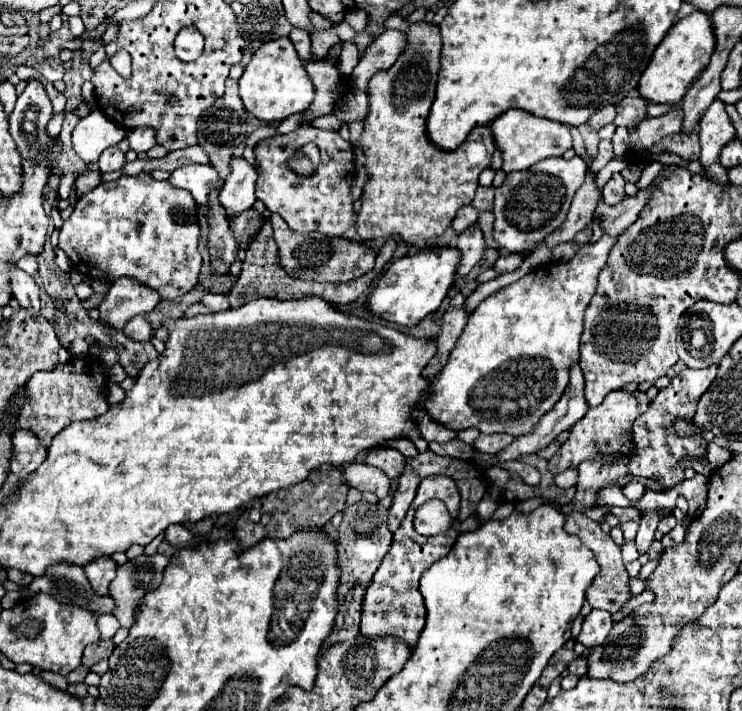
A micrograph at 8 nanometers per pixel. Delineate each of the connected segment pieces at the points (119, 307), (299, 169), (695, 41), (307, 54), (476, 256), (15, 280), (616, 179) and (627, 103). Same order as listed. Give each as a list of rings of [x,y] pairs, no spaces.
[[[118,277],[100,303],[100,319],[114,329],[122,329],[132,317],[152,311],[158,303],[160,295],[156,289],[130,281],[130,277]]]
[[[296,151],[292,157],[290,157],[290,169],[294,171],[294,173],[298,173],[298,175],[312,175],[314,173],[314,165],[312,165],[312,161],[308,159],[308,155],[304,155],[302,151]]]
[[[694,11],[692,15],[680,19],[658,45],[648,69],[644,71],[644,77],[640,77],[640,95],[654,103],[680,103],[688,89],[708,67],[712,49],[716,49],[714,43],[716,35],[712,33],[712,19],[708,17],[708,13]]]
[[[292,29],[290,37],[292,37],[292,43],[296,45],[296,51],[298,51],[300,59],[308,61],[312,57],[312,39],[310,39],[310,35],[304,33],[302,29]]]
[[[472,223],[466,231],[462,231],[458,235],[458,241],[456,241],[456,247],[462,251],[462,261],[460,261],[460,267],[458,267],[458,275],[464,277],[480,259],[482,259],[482,253],[486,249],[486,243],[484,243],[484,233],[476,223]]]
[[[10,265],[10,283],[12,283],[12,295],[22,307],[34,311],[40,309],[40,295],[38,295],[40,289],[34,283],[34,279],[18,265]]]
[[[616,173],[616,175],[612,175],[612,179],[606,183],[606,187],[604,187],[604,199],[606,199],[606,195],[608,197],[616,197],[610,205],[616,205],[618,201],[622,201],[624,199],[624,177],[620,175],[620,173]]]
[[[624,97],[624,101],[618,103],[618,115],[614,119],[614,125],[634,127],[646,117],[646,101],[642,97]]]

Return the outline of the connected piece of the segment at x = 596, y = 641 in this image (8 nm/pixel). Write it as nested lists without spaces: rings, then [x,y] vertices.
[[[592,609],[590,615],[582,623],[582,631],[578,635],[578,643],[592,649],[596,645],[602,645],[612,629],[612,615],[604,613],[600,609]]]

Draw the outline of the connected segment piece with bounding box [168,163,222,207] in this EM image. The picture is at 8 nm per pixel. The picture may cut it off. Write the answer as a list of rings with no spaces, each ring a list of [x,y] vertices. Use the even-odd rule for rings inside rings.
[[[190,163],[190,165],[178,167],[176,171],[170,173],[168,181],[176,187],[188,189],[192,193],[194,201],[200,203],[202,207],[206,205],[206,193],[214,187],[222,187],[218,173],[210,165],[200,165],[200,163]]]

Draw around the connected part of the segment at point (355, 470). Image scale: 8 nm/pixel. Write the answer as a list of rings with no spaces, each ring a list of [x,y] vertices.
[[[352,463],[342,469],[344,479],[350,489],[358,491],[370,491],[378,499],[388,495],[390,489],[390,479],[376,467],[368,467],[366,463]]]

